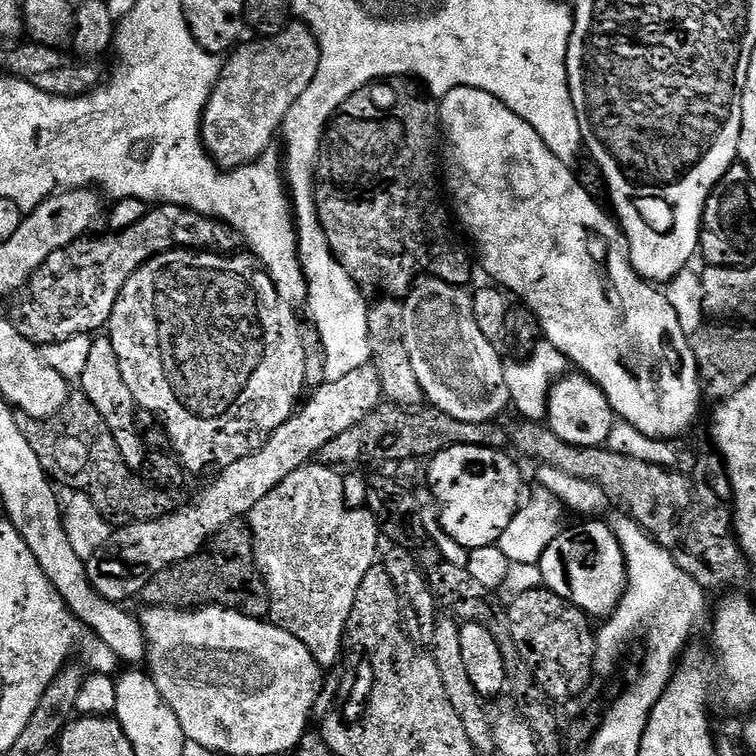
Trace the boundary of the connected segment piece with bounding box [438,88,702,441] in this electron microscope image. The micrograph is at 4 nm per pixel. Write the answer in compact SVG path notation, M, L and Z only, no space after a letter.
M455 88L439 97L438 107L442 129L442 184L455 219L460 219L464 223L465 230L472 235L472 240L480 251L479 267L481 264L497 280L493 281L501 289L507 290L513 297L516 295L524 299L521 300L523 307L530 309L538 318L543 339L552 343L573 365L577 364L580 367L577 369L583 375L589 376L602 389L613 413L622 418L623 423L634 426L647 436L654 436L658 440L671 441L672 436L682 435L699 418L700 400L702 401L700 371L696 365L694 350L689 343L689 333L682 330L678 314L674 314L674 306L670 306L667 295L661 289L659 292L656 289L659 287L655 283L643 280L633 270L617 221L607 211L604 213L597 200L577 182L575 171L569 165L558 162L554 154L550 154L546 142L538 138L534 126L518 118L518 114L514 114L514 110L510 110L498 98L494 98L494 94L486 94L486 90L477 88Z

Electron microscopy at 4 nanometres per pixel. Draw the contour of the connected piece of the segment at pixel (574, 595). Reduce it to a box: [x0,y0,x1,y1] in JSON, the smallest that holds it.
[539,518,624,618]

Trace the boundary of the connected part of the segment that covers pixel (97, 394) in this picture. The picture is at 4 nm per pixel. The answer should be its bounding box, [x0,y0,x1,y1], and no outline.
[78,334,146,470]

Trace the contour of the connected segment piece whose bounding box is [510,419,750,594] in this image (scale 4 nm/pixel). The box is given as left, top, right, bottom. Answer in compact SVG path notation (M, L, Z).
M521 419L519 423L510 428L511 447L514 446L522 455L537 460L535 462L537 465L566 470L566 474L575 474L578 478L586 478L602 486L602 490L606 490L608 497L615 503L617 500L618 503L625 504L625 506L620 506L626 509L627 515L634 517L668 551L670 558L674 558L674 562L678 562L678 566L686 570L690 578L694 578L694 582L698 582L698 586L711 591L713 588L716 594L720 594L725 590L739 589L736 588L739 584L747 582L750 565L743 548L740 547L739 540L734 535L729 505L725 501L723 504L712 493L715 491L708 484L700 484L689 473L687 476L686 473L676 468L654 466L650 462L642 462L638 458L618 454L607 446L583 448L580 444L562 442L562 438L552 433L552 429L544 422L536 423L532 420Z

